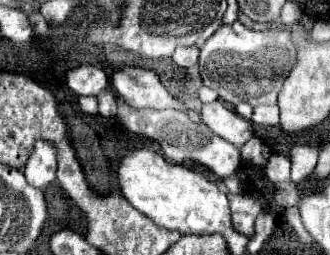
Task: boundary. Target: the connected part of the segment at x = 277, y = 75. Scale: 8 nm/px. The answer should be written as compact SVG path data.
M240 21L222 25L200 51L200 75L206 87L218 91L226 103L246 101L250 105L274 105L282 83L294 65L296 47L288 31L252 31Z

